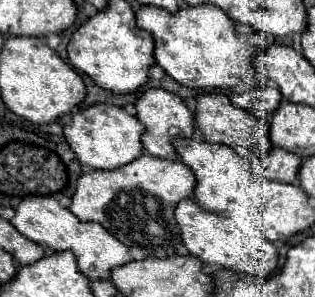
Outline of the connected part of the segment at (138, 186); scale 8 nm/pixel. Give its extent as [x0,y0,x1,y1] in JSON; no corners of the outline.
[70,154,196,256]

